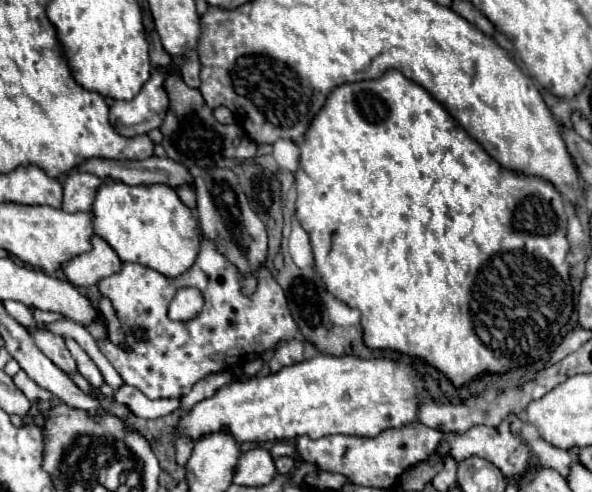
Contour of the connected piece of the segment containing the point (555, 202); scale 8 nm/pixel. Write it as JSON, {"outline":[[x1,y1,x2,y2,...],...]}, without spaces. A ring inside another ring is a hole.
{"outline":[[391,69,387,71,385,75,381,75,379,79,371,79,371,81,359,81,359,83,345,83,337,89,331,91,331,95,327,97,327,103,323,105,323,109,317,113,317,117,313,119,313,123,309,125,307,133,305,133,305,141,299,145,301,149,301,163,299,163,299,169,297,169,297,219,301,223,301,227,311,235,311,245,313,245,313,253,315,253,315,269,323,275,323,281,327,285,327,291,333,293,339,301,347,303,349,307,353,309,359,309,361,311,361,327,363,327,363,341,369,349,383,349,383,351,397,351,397,353,403,353,403,355,409,355,409,357,419,357,423,359,427,365,435,367,439,373,443,373,455,387,463,387,467,385,469,381,477,379,479,375,485,375,485,373,491,373,491,375,503,375,511,369,521,369,521,367,529,367,533,363,541,363,545,359,549,359,549,351,553,347,553,339,559,337,561,329,569,323,571,319,571,313,573,313,573,287,571,287,571,281,569,281,569,263,567,263,567,251,569,251,569,245,567,245,567,239,565,239,565,233,567,233,567,215,565,215,565,207,563,207,563,197,555,191,555,187,543,179,537,179,537,177,525,177,525,175,517,175,517,173,511,173,507,169,503,169,493,157,489,157,485,153,485,149,447,113,447,109,437,101,433,99,421,85,409,81,407,77,403,77,399,71],[325,229,333,229,331,235,327,237,325,235]]}

